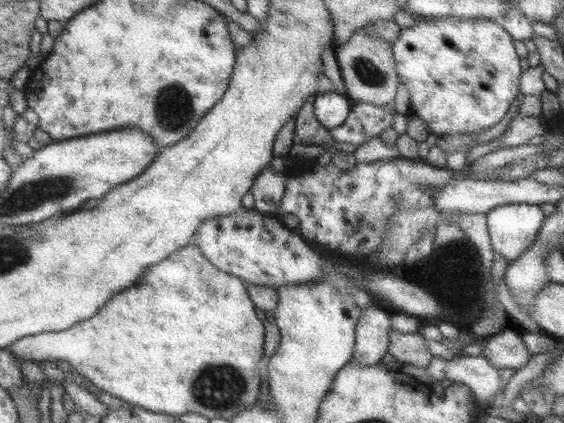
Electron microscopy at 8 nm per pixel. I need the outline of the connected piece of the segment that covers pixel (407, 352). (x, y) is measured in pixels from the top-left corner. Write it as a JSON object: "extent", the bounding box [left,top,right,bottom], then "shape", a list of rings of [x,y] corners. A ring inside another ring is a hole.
{"extent":[389,330,433,368],"shape":[[[391,330],[389,353],[401,363],[426,368],[433,359],[425,338],[419,333],[402,333]]]}

